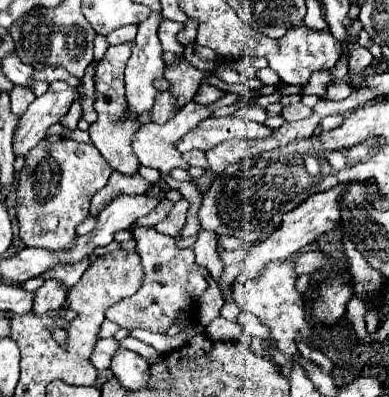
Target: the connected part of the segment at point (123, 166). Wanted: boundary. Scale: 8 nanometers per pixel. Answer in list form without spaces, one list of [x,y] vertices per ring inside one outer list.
[[[121,43],[117,47],[109,47],[105,57],[99,61],[97,71],[95,71],[95,111],[97,111],[97,121],[89,127],[91,141],[107,159],[111,171],[119,171],[123,175],[135,175],[141,167],[137,155],[131,149],[131,139],[139,131],[141,123],[135,113],[129,111],[127,99],[125,99],[125,81],[123,81],[123,71],[127,65],[127,59],[131,55],[133,43]]]

